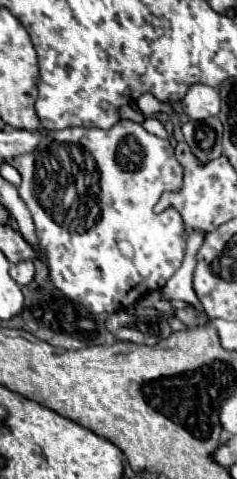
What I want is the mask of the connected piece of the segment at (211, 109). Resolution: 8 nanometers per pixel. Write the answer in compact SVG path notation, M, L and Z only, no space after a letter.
M192 85L186 93L186 97L182 99L182 107L184 113L194 119L194 121L202 121L210 115L218 115L220 113L220 95L214 87L208 85Z

